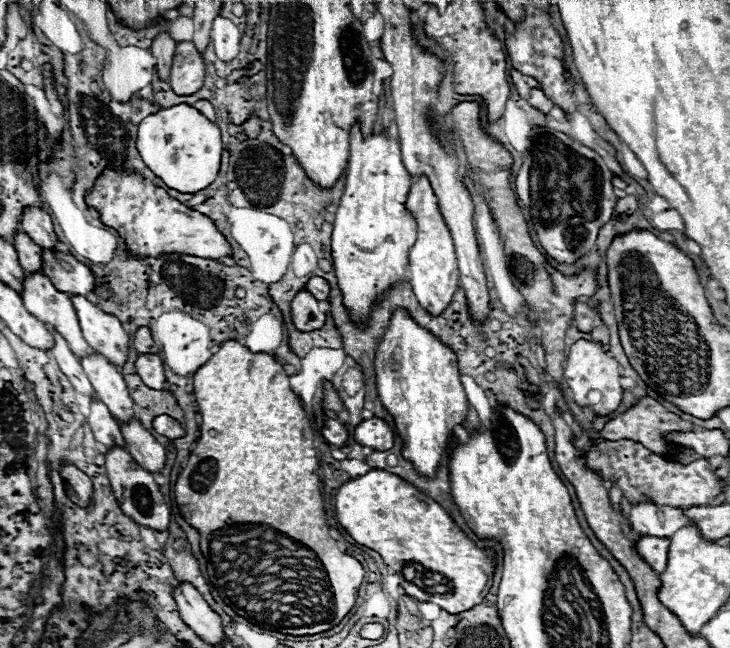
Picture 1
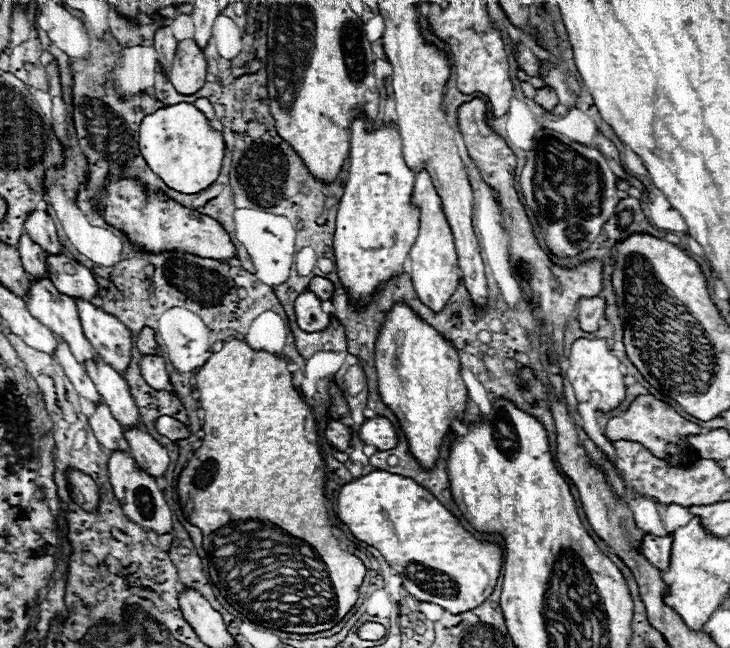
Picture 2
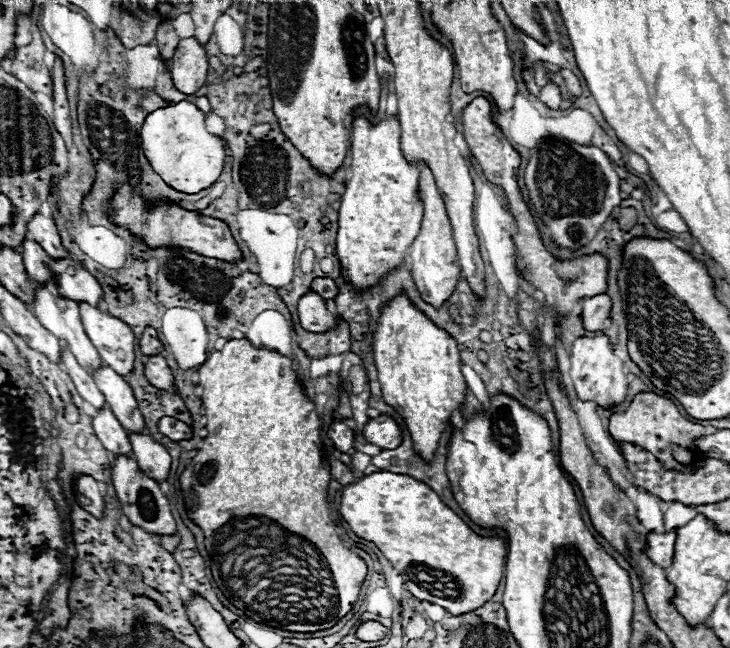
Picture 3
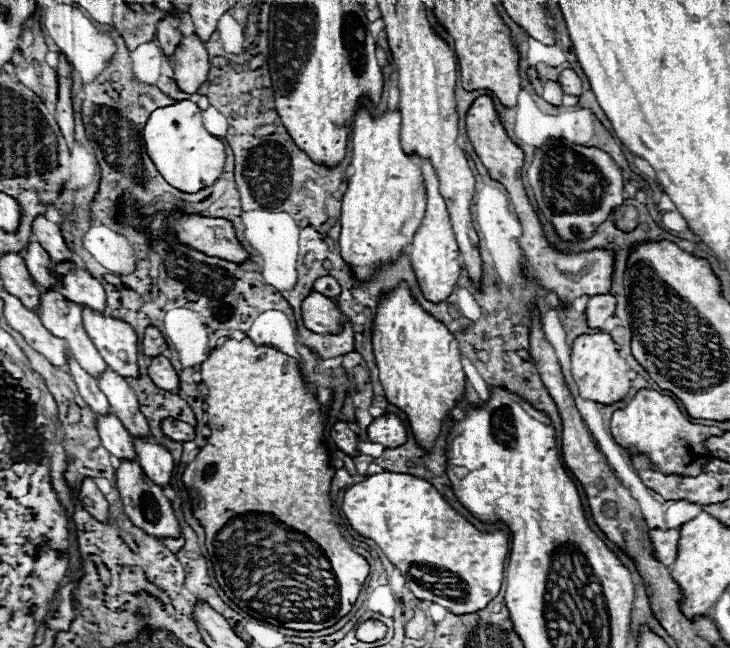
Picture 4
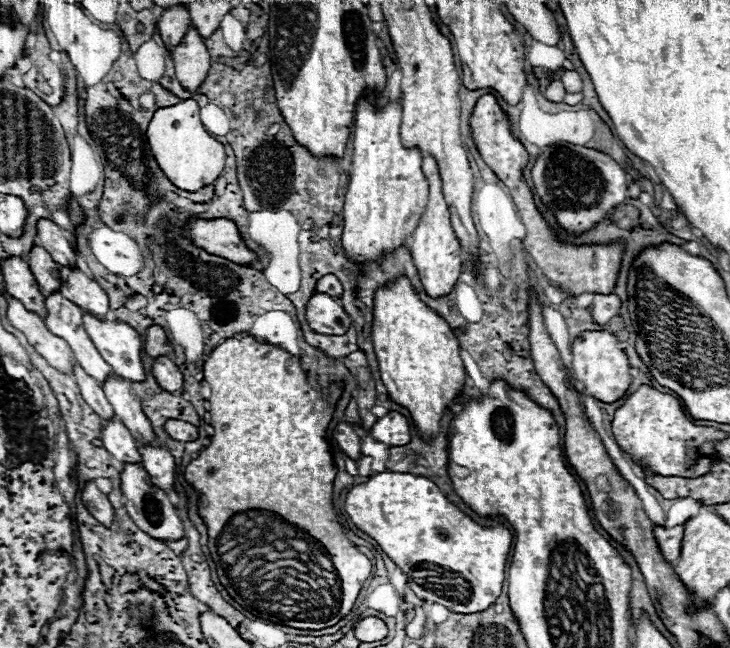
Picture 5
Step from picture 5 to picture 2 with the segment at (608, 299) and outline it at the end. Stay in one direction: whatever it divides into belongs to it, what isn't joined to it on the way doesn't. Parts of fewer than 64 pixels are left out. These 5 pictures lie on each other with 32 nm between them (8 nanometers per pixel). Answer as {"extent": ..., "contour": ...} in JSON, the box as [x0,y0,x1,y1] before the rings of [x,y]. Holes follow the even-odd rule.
{"extent":[578,298,606,332],"contour":[[[582,298],[578,302],[578,322],[584,332],[594,332],[600,328],[606,314],[606,298]]]}

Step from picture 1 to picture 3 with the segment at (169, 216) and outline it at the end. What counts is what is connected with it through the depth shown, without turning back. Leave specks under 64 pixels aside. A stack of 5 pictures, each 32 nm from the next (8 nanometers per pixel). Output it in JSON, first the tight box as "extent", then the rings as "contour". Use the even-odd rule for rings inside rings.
{"extent":[110,186,242,262],"contour":[[[122,186],[116,192],[116,196],[112,200],[110,218],[112,218],[112,222],[116,222],[116,226],[124,226],[124,228],[132,230],[132,234],[144,238],[144,242],[150,248],[184,246],[184,248],[196,250],[198,254],[204,254],[208,258],[220,258],[226,262],[242,260],[242,250],[238,248],[238,244],[236,244],[236,240],[234,240],[234,236],[224,220],[200,216],[200,214],[188,212],[188,210],[180,210],[180,206],[176,206],[176,204],[172,204],[170,208],[158,206],[154,210],[146,210],[144,200],[140,196],[136,196],[130,186]]]}

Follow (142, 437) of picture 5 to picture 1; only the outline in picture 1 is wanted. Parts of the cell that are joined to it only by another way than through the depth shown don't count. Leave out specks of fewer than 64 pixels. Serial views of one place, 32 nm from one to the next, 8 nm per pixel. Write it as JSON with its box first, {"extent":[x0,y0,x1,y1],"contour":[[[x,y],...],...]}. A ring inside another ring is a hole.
{"extent":[82,352,136,422],"contour":[[[96,352],[88,358],[82,358],[82,368],[88,374],[98,398],[108,406],[108,410],[112,410],[112,416],[118,422],[136,420],[134,400],[130,398],[128,384],[116,366]]]}

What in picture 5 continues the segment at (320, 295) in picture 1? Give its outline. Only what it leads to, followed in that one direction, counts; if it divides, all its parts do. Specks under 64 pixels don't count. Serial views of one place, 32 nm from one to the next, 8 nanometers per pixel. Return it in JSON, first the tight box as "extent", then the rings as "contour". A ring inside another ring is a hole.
{"extent":[316,274,344,298],"contour":[[[326,274],[324,278],[320,278],[318,284],[316,284],[316,290],[322,292],[322,294],[332,294],[334,298],[338,298],[344,292],[342,282],[334,274]]]}

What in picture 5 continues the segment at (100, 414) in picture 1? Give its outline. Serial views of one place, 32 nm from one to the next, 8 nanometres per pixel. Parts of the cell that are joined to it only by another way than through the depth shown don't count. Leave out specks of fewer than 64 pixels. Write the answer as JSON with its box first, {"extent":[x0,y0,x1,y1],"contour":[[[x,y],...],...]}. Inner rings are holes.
{"extent":[102,420,142,466],"contour":[[[118,420],[106,422],[104,430],[102,430],[102,442],[104,442],[104,448],[116,460],[120,460],[124,464],[140,464],[142,466],[142,456],[138,452],[136,440],[132,438],[132,434],[128,432],[128,428],[122,422],[118,422]]]}

